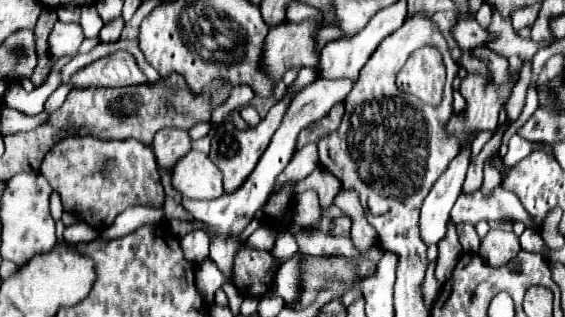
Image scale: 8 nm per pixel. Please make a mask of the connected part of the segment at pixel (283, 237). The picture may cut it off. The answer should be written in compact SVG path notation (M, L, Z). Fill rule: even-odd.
M279 232L277 246L273 248L273 256L277 258L277 262L291 258L295 252L299 252L299 246L297 246L295 236L291 232Z

